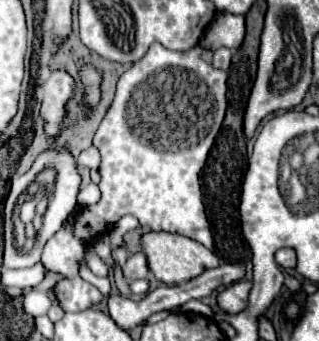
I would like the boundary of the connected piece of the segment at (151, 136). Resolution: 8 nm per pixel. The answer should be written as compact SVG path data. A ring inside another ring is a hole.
M153 43L147 55L119 77L115 99L93 139L95 147L101 151L101 167L99 167L101 199L95 205L79 207L75 215L71 217L71 223L63 227L61 231L57 231L55 237L51 237L43 249L41 263L45 267L45 273L61 275L61 279L53 285L53 299L59 303L63 311L71 311L71 313L85 311L89 307L99 305L105 299L103 293L95 285L81 279L79 267L87 265L85 261L87 247L99 235L105 235L107 231L111 231L123 215L137 217L141 229L177 233L177 235L195 239L213 251L213 233L211 233L211 225L207 221L207 213L203 205L199 175L207 163L209 151L221 129L225 109L227 109L227 73L211 65L203 65L199 45L189 51L179 53L179 51L169 51L161 47L159 43ZM187 99L195 107L181 107Z

